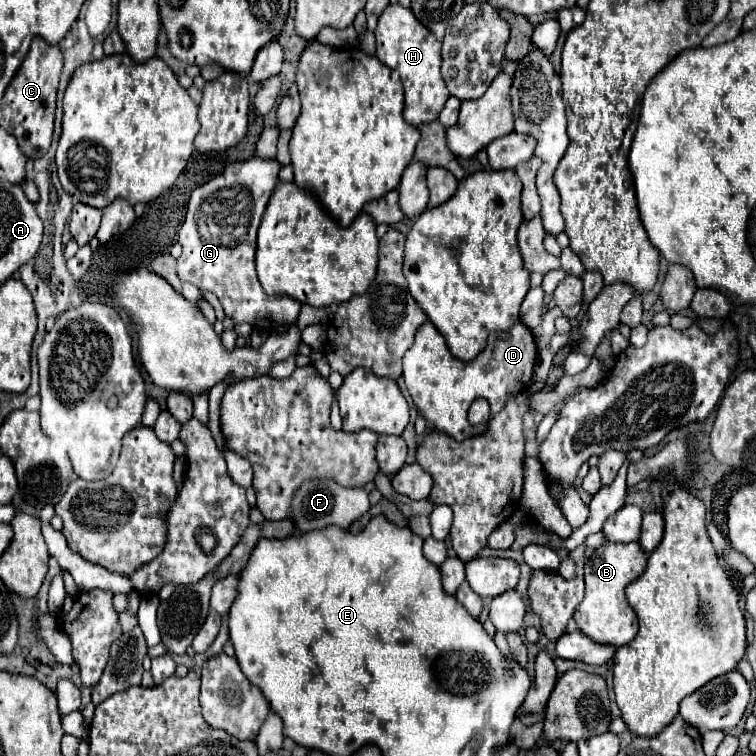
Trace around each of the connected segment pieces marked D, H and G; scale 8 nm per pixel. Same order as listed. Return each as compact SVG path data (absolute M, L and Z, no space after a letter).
M426 321L416 333L412 347L404 353L402 377L414 405L418 407L418 413L434 429L448 433L456 441L464 441L472 435L480 435L486 427L468 423L468 409L472 401L484 397L492 409L492 415L496 415L496 411L500 411L500 407L504 407L508 401L508 395L516 395L530 385L534 365L536 343L532 333L522 323L516 323L506 333L492 333L486 349L474 361L464 363L448 351L440 331L436 331L436 327Z
M388 5L376 27L376 57L390 69L400 73L404 85L404 119L410 125L432 123L438 119L450 93L440 75L440 41L412 15L410 9L400 5Z
M250 157L232 163L226 171L212 181L196 187L186 205L186 217L178 233L182 255L178 257L178 277L196 285L200 291L218 295L224 313L238 325L248 323L256 329L278 329L292 325L298 319L300 303L286 295L270 297L264 293L256 277L256 233L260 227L266 203L276 187L280 163L276 159Z

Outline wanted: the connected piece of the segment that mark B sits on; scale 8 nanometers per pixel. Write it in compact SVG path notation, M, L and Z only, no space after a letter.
M604 543L594 549L584 563L586 591L582 603L574 611L574 621L584 635L598 643L608 643L614 647L626 645L636 637L638 619L634 609L626 599L626 585L636 581L646 569L646 553L638 543Z

